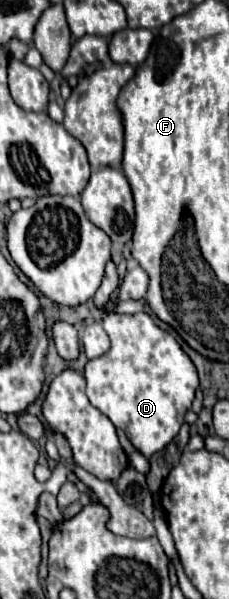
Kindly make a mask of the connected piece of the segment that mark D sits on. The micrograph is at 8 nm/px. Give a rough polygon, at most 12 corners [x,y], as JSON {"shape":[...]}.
{"shape":[[109,312],[87,398],[151,458],[177,436],[195,364],[147,312]]}

